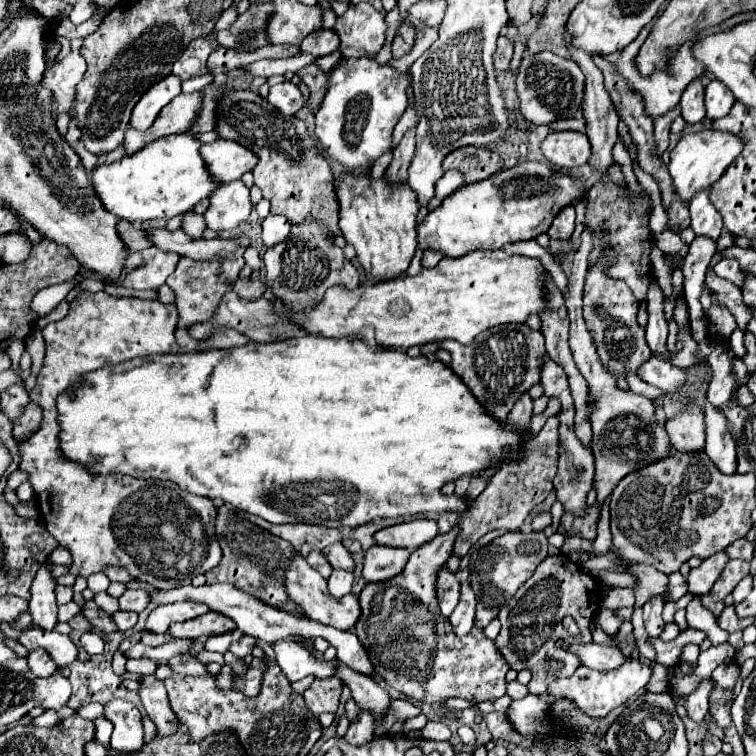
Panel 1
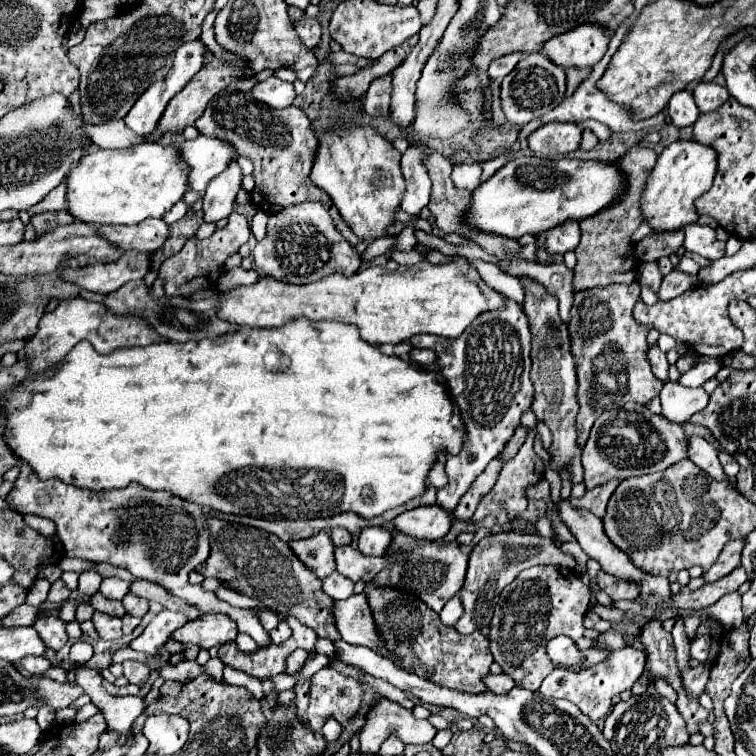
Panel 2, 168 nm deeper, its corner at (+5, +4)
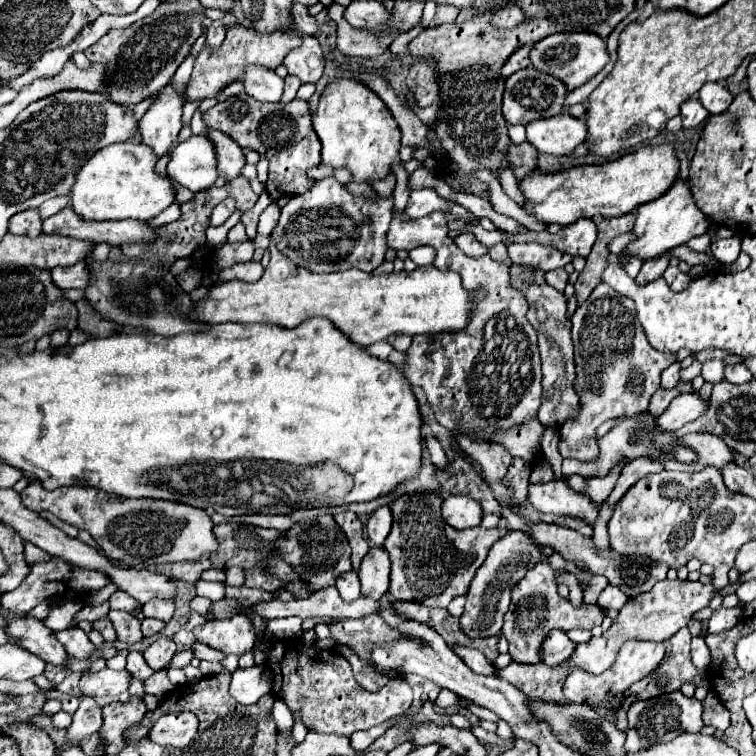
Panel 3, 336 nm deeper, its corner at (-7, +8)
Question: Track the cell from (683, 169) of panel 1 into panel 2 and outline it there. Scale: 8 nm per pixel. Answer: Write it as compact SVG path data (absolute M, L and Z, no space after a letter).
M674 141L658 157L646 189L642 193L642 219L652 227L652 231L678 231L690 223L698 221L694 201L712 187L716 175L716 151L694 143L694 141Z

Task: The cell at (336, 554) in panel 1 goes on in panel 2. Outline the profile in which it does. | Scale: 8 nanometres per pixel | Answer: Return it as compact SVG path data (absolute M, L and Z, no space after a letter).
M350 545L336 547L336 563L336 571L348 577L352 583L370 583L376 577L376 573L386 565L384 557L364 557L358 549Z

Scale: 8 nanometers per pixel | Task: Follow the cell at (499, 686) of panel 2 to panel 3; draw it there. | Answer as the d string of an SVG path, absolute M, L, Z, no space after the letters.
M458 649L458 655L460 659L470 667L474 669L476 673L484 673L484 675L496 675L496 667L476 649Z

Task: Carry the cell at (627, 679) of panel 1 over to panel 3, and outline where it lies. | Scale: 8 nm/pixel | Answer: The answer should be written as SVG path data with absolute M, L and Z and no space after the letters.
M628 641L622 645L622 655L616 659L616 663L606 669L600 675L592 675L586 671L572 671L566 681L564 681L564 697L568 701L576 701L576 703L586 703L586 705L608 705L612 703L616 697L624 695L632 683L644 679L648 673L652 673L656 669L656 665L662 661L664 657L664 645L662 643L654 643L654 641Z

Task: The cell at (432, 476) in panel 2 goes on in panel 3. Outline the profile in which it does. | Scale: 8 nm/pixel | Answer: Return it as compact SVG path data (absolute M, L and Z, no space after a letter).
M434 436L426 437L426 448L429 451L430 459L434 465L439 469L447 467L447 457L445 451L441 447L438 440Z

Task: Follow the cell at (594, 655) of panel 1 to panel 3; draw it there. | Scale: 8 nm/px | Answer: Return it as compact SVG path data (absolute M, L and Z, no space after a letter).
M554 629L542 645L546 665L558 665L562 661L568 661L574 655L574 651L576 651L576 643L570 641L566 631L562 629Z

